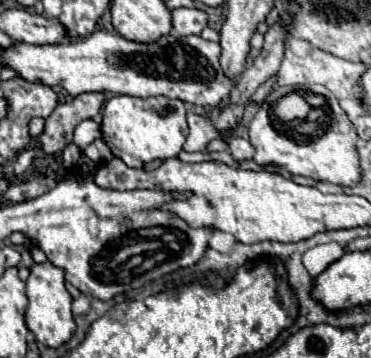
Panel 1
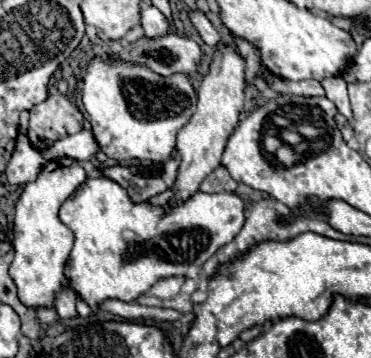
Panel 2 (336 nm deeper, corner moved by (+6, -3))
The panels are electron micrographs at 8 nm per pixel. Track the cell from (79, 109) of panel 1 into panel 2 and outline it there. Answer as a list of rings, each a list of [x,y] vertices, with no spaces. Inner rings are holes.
[[[61,79],[58,84],[58,94],[48,96],[44,102],[30,110],[30,126],[28,138],[36,150],[48,148],[48,144],[76,134],[82,130],[82,114],[78,108],[66,100],[68,83]]]

